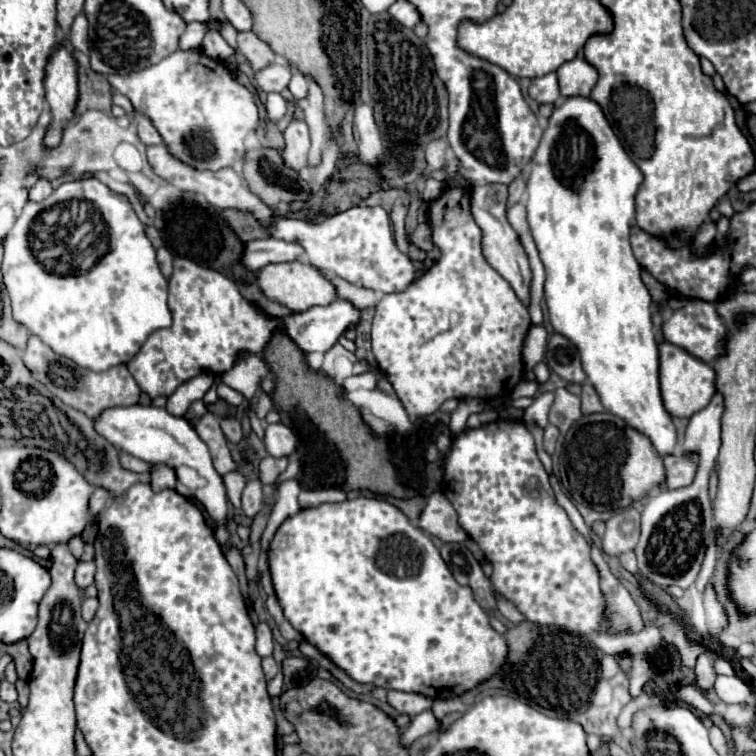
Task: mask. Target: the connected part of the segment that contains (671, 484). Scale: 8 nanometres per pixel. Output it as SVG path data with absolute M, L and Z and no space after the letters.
M686 452L686 454L670 454L664 456L666 466L666 486L668 488L684 488L694 482L696 470L698 470L698 452Z

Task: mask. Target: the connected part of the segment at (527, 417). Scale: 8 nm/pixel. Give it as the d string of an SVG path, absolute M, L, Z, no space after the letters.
M552 392L540 394L540 396L532 402L532 406L528 406L528 408L524 410L522 422L524 422L524 424L536 424L536 426L540 426L540 428L546 428L546 424L548 424L548 412L550 412L552 402L554 402L554 394L552 394Z

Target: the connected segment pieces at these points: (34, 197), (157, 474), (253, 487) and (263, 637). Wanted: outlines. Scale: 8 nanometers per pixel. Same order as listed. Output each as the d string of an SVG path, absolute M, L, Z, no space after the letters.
M38 180L38 182L30 188L28 198L30 198L32 202L42 202L44 198L48 198L48 194L50 194L50 192L52 192L50 182L48 182L48 180Z
M156 466L152 470L152 482L150 482L154 492L160 490L174 490L176 488L176 474L172 468L168 466Z
M254 478L242 492L242 510L246 516L254 518L262 510L262 506L264 506L264 490L260 480Z
M260 622L256 626L256 652L264 658L264 656L272 656L272 632L268 628L268 624Z

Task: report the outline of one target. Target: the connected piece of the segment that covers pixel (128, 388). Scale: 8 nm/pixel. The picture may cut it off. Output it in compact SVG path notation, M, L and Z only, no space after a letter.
M30 336L26 350L22 352L22 360L28 366L28 370L32 372L32 376L42 382L56 398L60 398L64 404L84 412L88 418L96 420L104 410L108 408L116 408L116 406L134 406L138 404L140 398L140 388L136 384L136 380L132 378L132 374L128 372L126 364L114 366L110 370L104 372L92 372L86 368L80 368L78 364L74 364L72 360L54 354L40 338Z

